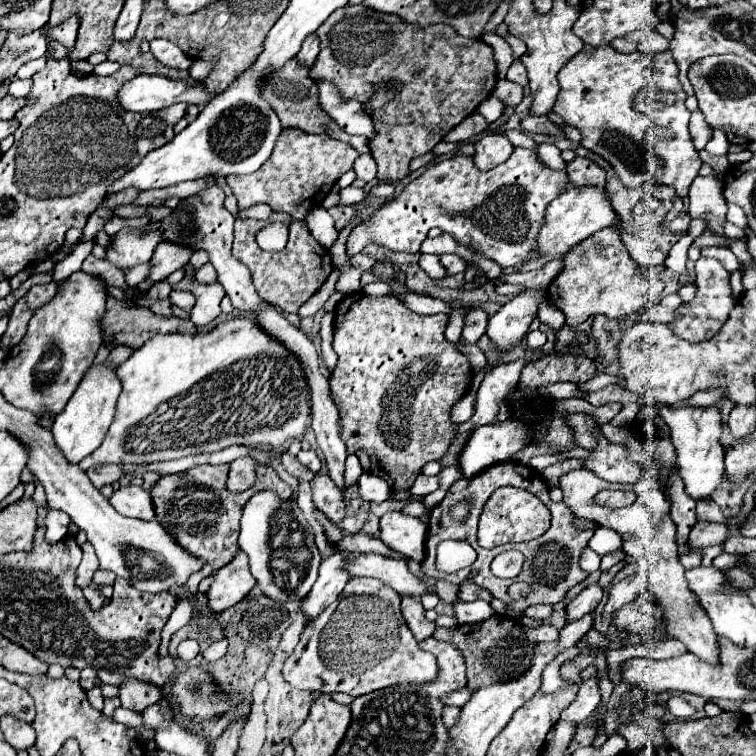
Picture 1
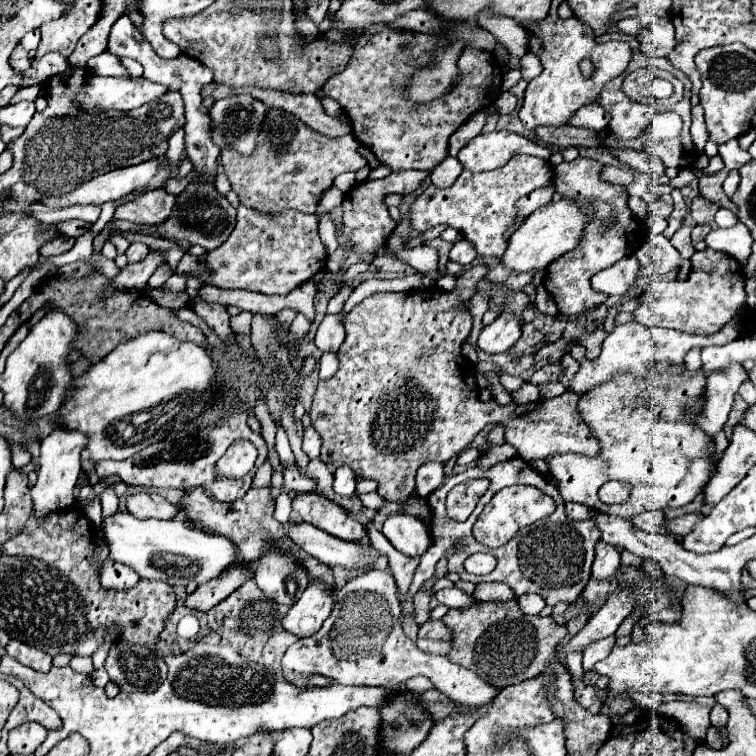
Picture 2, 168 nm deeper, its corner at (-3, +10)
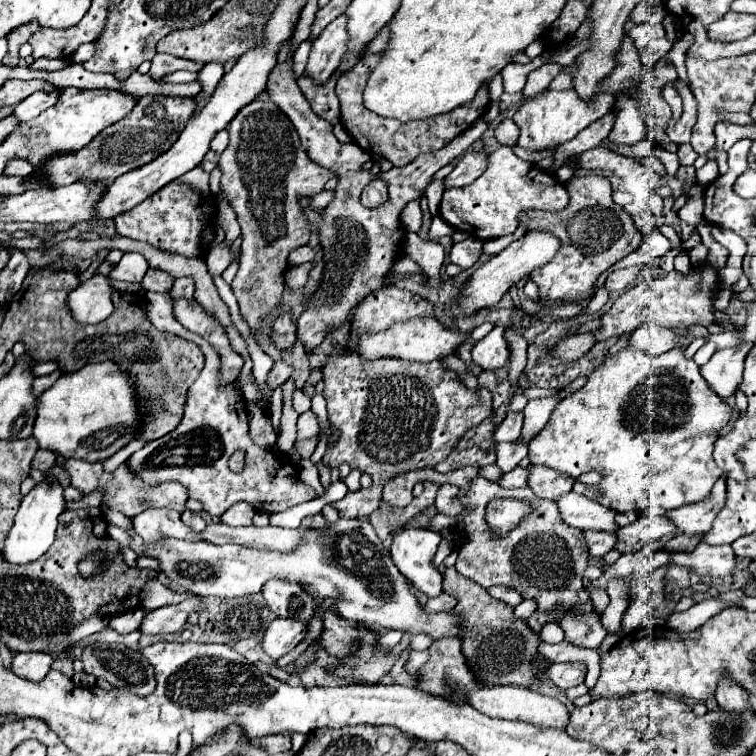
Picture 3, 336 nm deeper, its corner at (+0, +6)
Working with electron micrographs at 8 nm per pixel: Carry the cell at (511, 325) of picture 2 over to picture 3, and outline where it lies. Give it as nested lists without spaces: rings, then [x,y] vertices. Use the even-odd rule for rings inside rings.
[[[495,327],[487,337],[477,341],[471,349],[473,363],[479,365],[483,371],[495,371],[505,367],[509,359],[509,349],[503,339],[503,327]]]

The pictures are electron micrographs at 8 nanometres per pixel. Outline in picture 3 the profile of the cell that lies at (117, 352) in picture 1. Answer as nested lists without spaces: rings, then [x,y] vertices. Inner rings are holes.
[[[56,370],[53,373],[49,373],[49,375],[45,375],[45,377],[35,377],[33,379],[33,395],[39,397],[43,391],[47,391],[63,374],[61,370]]]

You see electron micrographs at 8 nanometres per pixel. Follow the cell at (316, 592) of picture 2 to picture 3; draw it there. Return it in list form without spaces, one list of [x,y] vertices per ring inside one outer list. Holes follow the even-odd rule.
[[[275,619],[275,621],[269,623],[269,627],[265,631],[265,637],[261,641],[261,647],[271,659],[281,659],[293,647],[297,647],[297,643],[305,635],[305,629],[307,627],[301,625],[299,621]]]

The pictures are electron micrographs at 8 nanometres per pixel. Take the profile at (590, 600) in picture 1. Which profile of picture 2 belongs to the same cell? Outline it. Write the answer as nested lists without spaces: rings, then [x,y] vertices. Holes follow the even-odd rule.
[[[598,541],[596,559],[592,565],[592,577],[596,581],[610,581],[616,577],[618,569],[620,569],[620,553],[612,545]]]

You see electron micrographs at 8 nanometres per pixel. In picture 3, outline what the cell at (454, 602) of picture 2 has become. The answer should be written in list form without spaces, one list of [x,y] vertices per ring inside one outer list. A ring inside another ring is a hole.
[[[405,529],[395,535],[391,545],[391,557],[397,569],[427,597],[441,593],[443,575],[433,565],[433,557],[441,535],[429,529]]]

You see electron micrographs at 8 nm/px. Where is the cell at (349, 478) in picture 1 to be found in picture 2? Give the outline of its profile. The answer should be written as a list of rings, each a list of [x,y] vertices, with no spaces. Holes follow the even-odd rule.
[[[342,465],[334,473],[334,491],[338,495],[352,495],[356,489],[356,473],[352,467]]]

